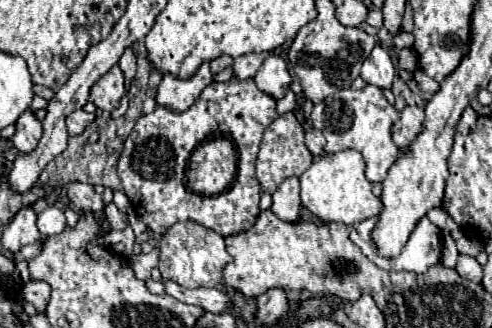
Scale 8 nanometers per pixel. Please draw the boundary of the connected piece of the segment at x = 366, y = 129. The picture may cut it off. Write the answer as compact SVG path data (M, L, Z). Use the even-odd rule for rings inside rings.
M367 84L363 90L341 90L333 96L331 104L325 102L321 132L327 138L325 152L337 154L347 148L355 148L365 158L365 176L369 182L383 182L387 176L387 170L399 156L399 148L391 140L391 126L399 118L399 112L387 102L383 96L383 90Z

